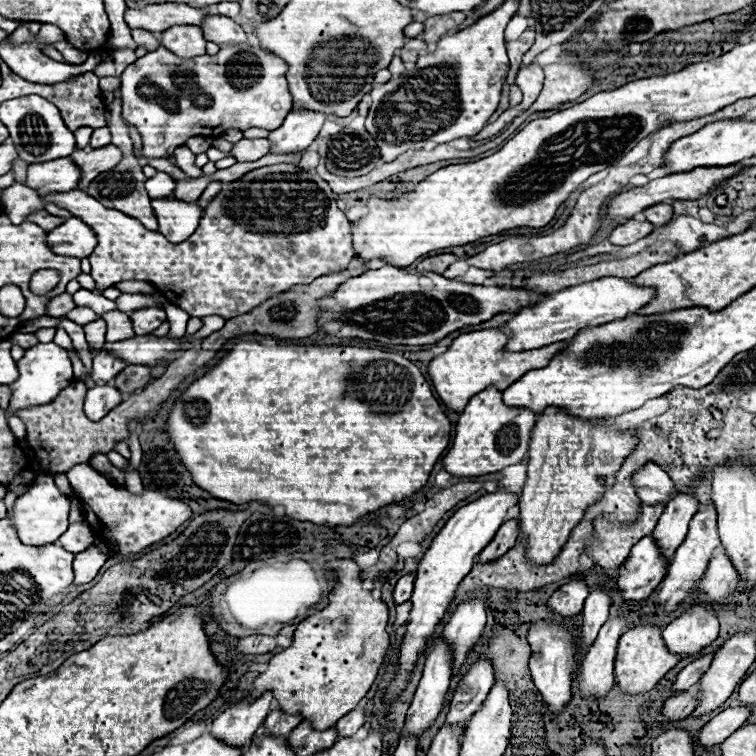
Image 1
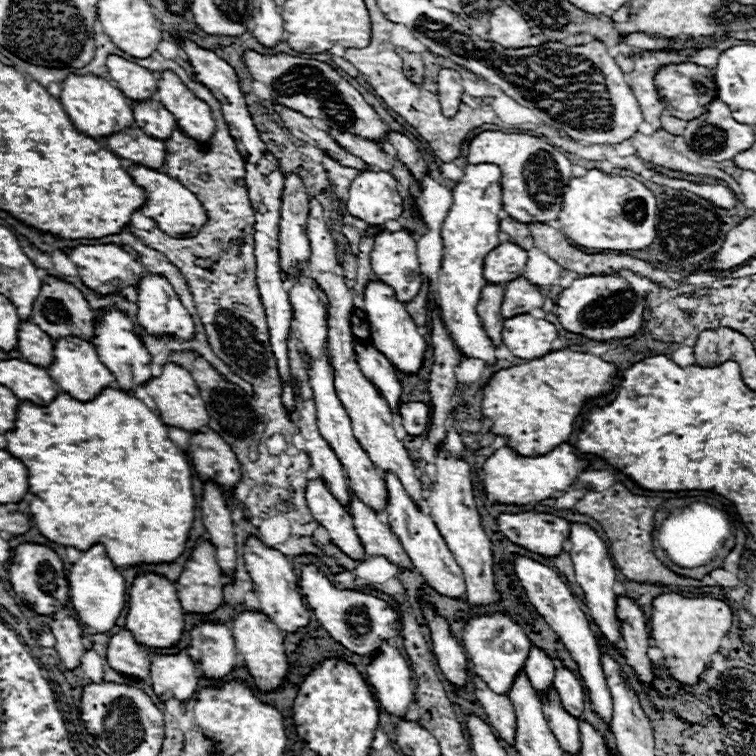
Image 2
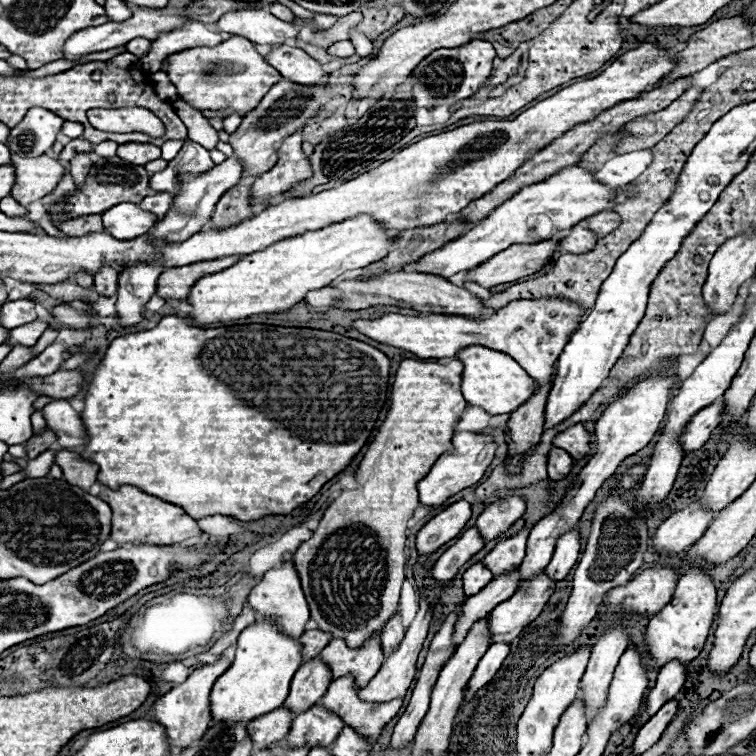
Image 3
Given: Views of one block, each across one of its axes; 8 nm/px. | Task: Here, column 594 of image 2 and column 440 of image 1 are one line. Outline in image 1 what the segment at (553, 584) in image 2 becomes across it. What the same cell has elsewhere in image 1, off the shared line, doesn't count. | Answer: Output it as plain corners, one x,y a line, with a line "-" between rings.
438,638
426,652
426,664
424,664
424,674
422,674
422,680
418,684
418,690
414,694
414,700
410,704
410,710
408,710
408,718
406,718
406,724
404,724
404,730
402,730
402,736
410,734
416,738
416,742
420,742
422,734
434,724
436,716
442,712
444,708
444,702
446,702
446,694
448,694
448,686
450,686
450,676
452,676
452,670
450,670
450,646

